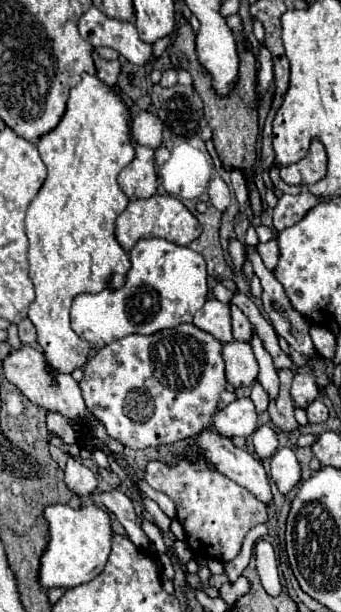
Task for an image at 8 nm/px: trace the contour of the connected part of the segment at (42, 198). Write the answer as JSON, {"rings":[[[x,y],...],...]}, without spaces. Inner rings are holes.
{"rings":[[[83,73],[83,81],[69,89],[65,113],[55,129],[37,139],[37,149],[47,165],[47,179],[37,197],[31,201],[25,217],[25,231],[29,237],[29,277],[35,283],[35,301],[29,307],[29,319],[37,327],[37,341],[45,351],[47,363],[55,365],[59,373],[71,373],[81,367],[91,347],[69,325],[69,307],[79,293],[99,293],[107,285],[107,273],[115,273],[115,285],[127,273],[127,253],[115,239],[115,219],[125,211],[129,199],[117,185],[119,171],[135,157],[135,147],[129,139],[131,109],[123,103],[119,87],[107,85],[99,77]]]}

